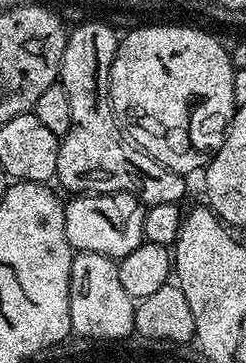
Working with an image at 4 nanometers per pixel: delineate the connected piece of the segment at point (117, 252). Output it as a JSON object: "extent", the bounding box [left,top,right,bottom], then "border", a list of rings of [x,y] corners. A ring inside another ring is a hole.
{"extent":[63,192,145,261],"border":[[[131,192],[79,193],[68,199],[63,209],[63,229],[75,251],[101,253],[118,261],[139,246],[145,207]]]}

